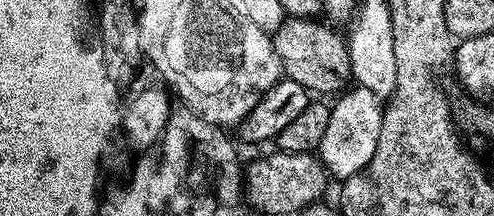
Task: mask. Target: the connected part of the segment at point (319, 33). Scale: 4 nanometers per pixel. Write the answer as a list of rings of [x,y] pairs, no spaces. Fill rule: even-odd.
[[[284,18],[281,26],[273,32],[273,42],[275,45],[275,52],[279,58],[282,74],[288,79],[297,81],[297,85],[301,85],[308,93],[315,94],[316,91],[316,93],[319,94],[316,96],[327,97],[323,95],[331,95],[334,91],[337,91],[336,93],[342,92],[344,88],[352,82],[351,58],[347,52],[348,40],[344,38],[344,36],[342,39],[342,37],[335,32],[338,30],[336,30],[334,26],[328,25],[326,22],[323,22],[324,24],[319,22],[320,20],[318,18]]]

